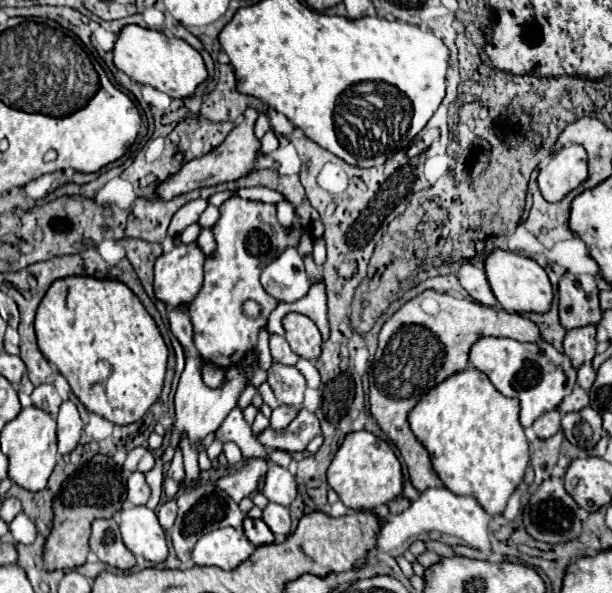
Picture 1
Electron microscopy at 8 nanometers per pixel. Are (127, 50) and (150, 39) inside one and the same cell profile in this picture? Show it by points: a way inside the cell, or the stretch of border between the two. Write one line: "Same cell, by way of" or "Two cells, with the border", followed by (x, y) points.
Same cell, by way of (139, 44)

